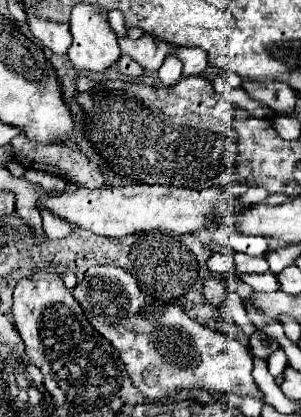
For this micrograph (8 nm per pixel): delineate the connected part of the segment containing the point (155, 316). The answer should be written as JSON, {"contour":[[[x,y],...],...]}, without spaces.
{"contour":[[[112,265],[90,267],[72,295],[82,305],[94,329],[118,349],[134,387],[144,393],[144,397],[158,399],[170,391],[192,387],[210,393],[224,391],[262,397],[250,375],[252,355],[246,345],[220,331],[206,329],[174,305],[152,303],[138,289],[136,279],[124,269]]]}

